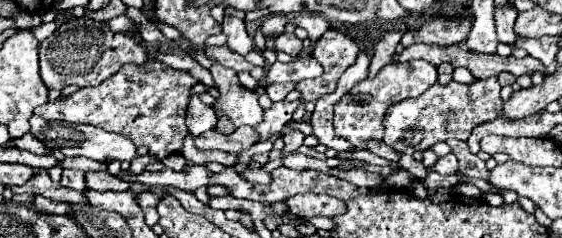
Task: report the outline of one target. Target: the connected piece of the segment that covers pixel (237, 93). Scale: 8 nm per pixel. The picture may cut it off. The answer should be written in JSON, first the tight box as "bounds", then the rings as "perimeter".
{"bounds":[190,51,263,126],"perimeter":[[[195,51],[190,54],[193,59],[200,63],[204,68],[210,69],[213,74],[213,80],[219,90],[219,100],[213,104],[215,110],[227,114],[235,126],[257,126],[263,120],[263,110],[257,102],[257,94],[251,90],[245,90],[237,74],[221,64],[213,64],[203,54]]]}

